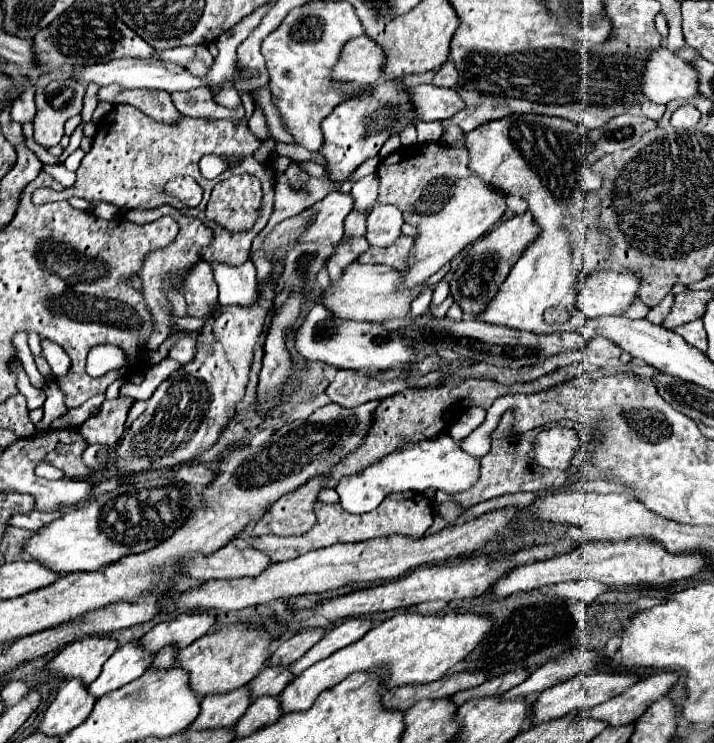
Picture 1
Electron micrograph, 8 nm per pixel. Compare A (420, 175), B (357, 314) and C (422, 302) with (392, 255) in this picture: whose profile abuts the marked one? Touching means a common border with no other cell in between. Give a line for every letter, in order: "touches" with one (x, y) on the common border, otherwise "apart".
A: touches (407, 255)
B: touches (380, 264)
C: apart

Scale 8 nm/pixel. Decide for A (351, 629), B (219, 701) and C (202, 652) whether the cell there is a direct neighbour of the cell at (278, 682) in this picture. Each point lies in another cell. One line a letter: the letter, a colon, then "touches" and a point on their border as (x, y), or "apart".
A: touches (291, 671)
B: touches (250, 692)
C: touches (255, 676)

